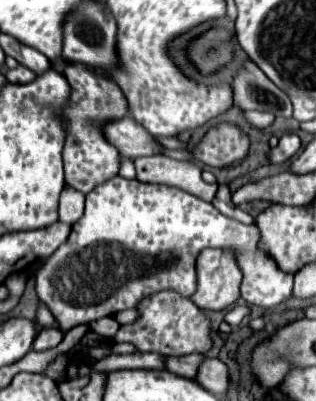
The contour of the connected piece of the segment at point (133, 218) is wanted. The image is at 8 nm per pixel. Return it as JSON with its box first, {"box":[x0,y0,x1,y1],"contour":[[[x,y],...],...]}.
{"box":[36,176,294,330],"contour":[[[114,176],[104,184],[98,184],[86,196],[86,208],[82,218],[72,224],[68,240],[46,260],[36,274],[38,298],[50,308],[60,330],[70,330],[78,324],[88,324],[106,316],[114,316],[122,310],[136,308],[140,300],[162,290],[178,292],[184,298],[192,298],[196,292],[196,256],[204,248],[234,249],[238,252],[238,266],[243,272],[241,297],[250,305],[260,308],[276,308],[292,296],[294,275],[280,272],[270,256],[258,254],[258,228],[244,226],[232,218],[226,218],[210,202],[204,202],[180,188],[146,184],[140,180],[126,180]]]}

